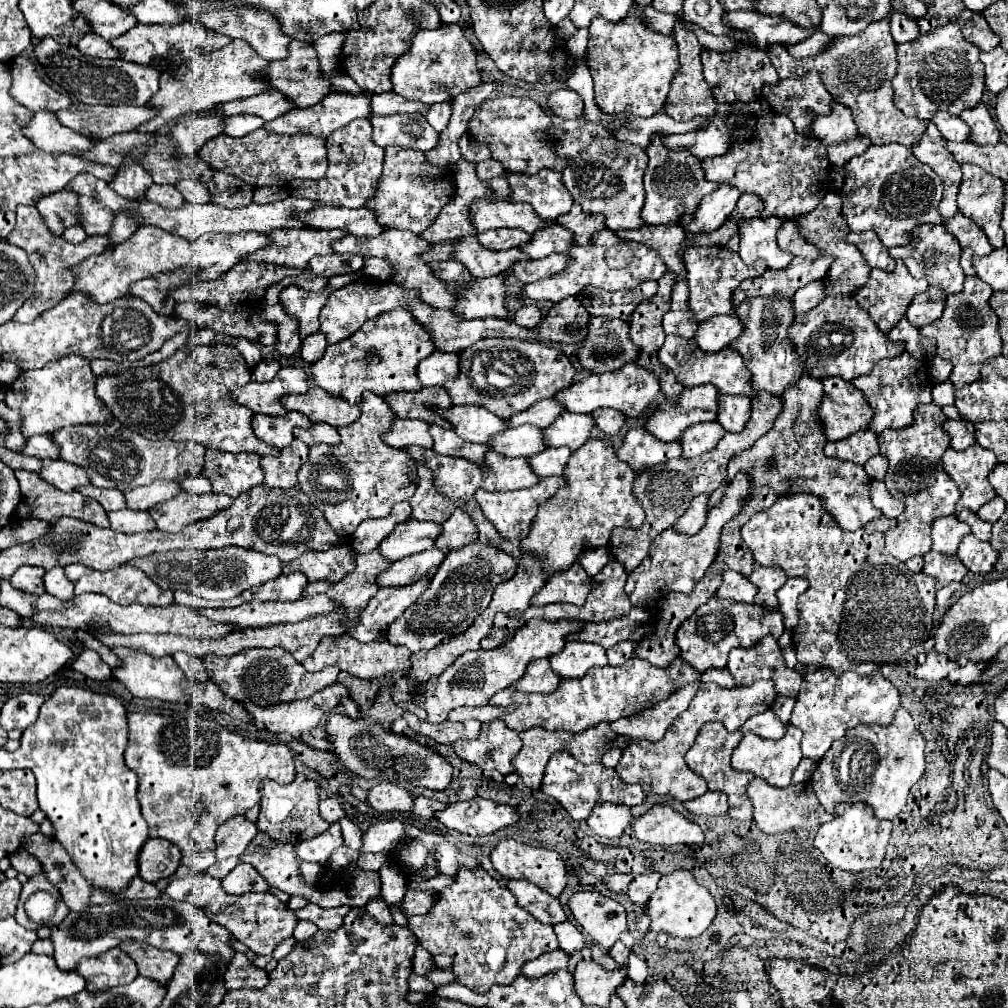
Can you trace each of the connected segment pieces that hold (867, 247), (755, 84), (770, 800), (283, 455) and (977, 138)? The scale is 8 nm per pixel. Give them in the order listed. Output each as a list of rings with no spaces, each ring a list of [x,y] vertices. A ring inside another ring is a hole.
[[[850,232],[846,236],[846,242],[854,244],[872,268],[880,268],[884,272],[894,270],[894,260],[888,256],[888,248],[878,240],[878,236],[874,232],[864,232],[864,234]]]
[[[740,46],[730,54],[720,54],[712,50],[702,52],[702,66],[704,66],[704,80],[708,82],[716,102],[752,102],[758,100],[758,90],[762,86],[774,86],[778,82],[778,72],[774,70],[768,50],[754,50],[750,46]]]
[[[754,778],[748,786],[748,798],[752,800],[752,806],[754,806],[754,822],[766,834],[786,832],[796,828],[812,828],[832,820],[832,816],[820,806],[812,786],[806,782],[798,786],[788,786],[788,788],[774,788],[766,784],[762,778]]]
[[[296,440],[282,448],[278,456],[262,456],[264,470],[264,488],[292,488],[296,486],[296,472],[308,458],[308,446],[302,440]]]
[[[982,102],[978,106],[974,106],[974,110],[970,108],[970,110],[962,112],[960,118],[970,126],[970,138],[968,138],[970,142],[982,144],[982,146],[1000,142],[1000,132]]]

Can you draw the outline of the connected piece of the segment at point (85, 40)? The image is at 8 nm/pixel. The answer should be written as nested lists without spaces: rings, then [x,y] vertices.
[[[88,32],[86,36],[82,36],[76,48],[80,50],[80,54],[92,56],[92,58],[118,58],[118,52],[102,36],[94,32]]]

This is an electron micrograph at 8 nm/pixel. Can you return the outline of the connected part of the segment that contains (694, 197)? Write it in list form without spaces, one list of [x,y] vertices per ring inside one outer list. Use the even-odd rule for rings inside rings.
[[[662,134],[652,138],[652,146],[646,150],[648,154],[648,172],[644,174],[644,188],[646,200],[642,208],[644,224],[674,224],[682,214],[692,214],[702,196],[714,192],[718,188],[716,182],[708,182],[704,178],[704,170],[700,168],[700,160],[694,158],[690,152],[680,150],[672,152],[666,150],[660,142]]]

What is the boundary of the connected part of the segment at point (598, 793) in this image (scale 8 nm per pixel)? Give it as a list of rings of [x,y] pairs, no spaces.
[[[558,752],[550,758],[544,780],[542,780],[542,792],[556,798],[574,820],[586,820],[590,810],[594,808],[594,804],[610,802],[610,804],[622,804],[622,806],[634,808],[634,806],[642,804],[642,800],[646,798],[638,784],[634,784],[634,786],[624,784],[618,778],[618,774],[614,772],[614,768],[606,768],[600,762],[582,764],[572,754],[566,754],[566,752]]]

